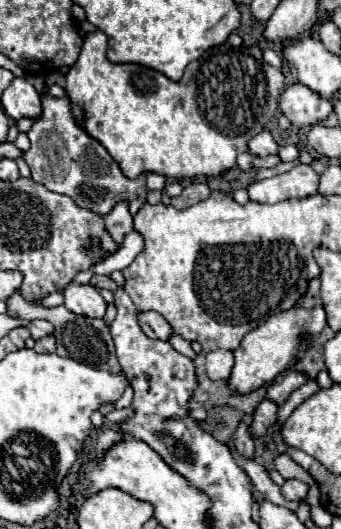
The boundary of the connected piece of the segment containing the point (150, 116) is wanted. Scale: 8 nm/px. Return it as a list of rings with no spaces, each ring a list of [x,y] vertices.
[[[96,30],[92,34],[86,36],[86,42],[82,46],[82,52],[80,52],[80,58],[78,62],[70,68],[70,72],[66,74],[66,94],[68,98],[72,100],[72,114],[74,118],[78,120],[78,124],[92,136],[96,138],[98,142],[104,144],[104,148],[110,152],[110,156],[118,162],[122,174],[126,178],[136,178],[138,174],[144,174],[144,172],[154,172],[154,174],[162,174],[162,176],[168,176],[168,178],[176,178],[176,180],[188,180],[188,178],[198,178],[198,176],[206,176],[206,178],[218,178],[222,176],[226,170],[232,170],[236,168],[236,156],[240,152],[248,152],[248,140],[254,138],[256,134],[260,134],[268,120],[274,118],[276,110],[278,110],[278,96],[280,92],[284,90],[284,74],[278,70],[278,68],[272,68],[268,66],[264,60],[262,60],[262,48],[260,46],[246,46],[244,48],[232,48],[228,44],[222,44],[222,46],[216,46],[216,48],[210,48],[206,52],[214,54],[214,60],[206,58],[206,60],[194,60],[186,66],[186,72],[182,76],[180,82],[172,82],[168,76],[164,76],[162,72],[156,72],[152,68],[146,68],[146,66],[138,66],[138,64],[112,64],[108,62],[106,58],[106,34]]]

